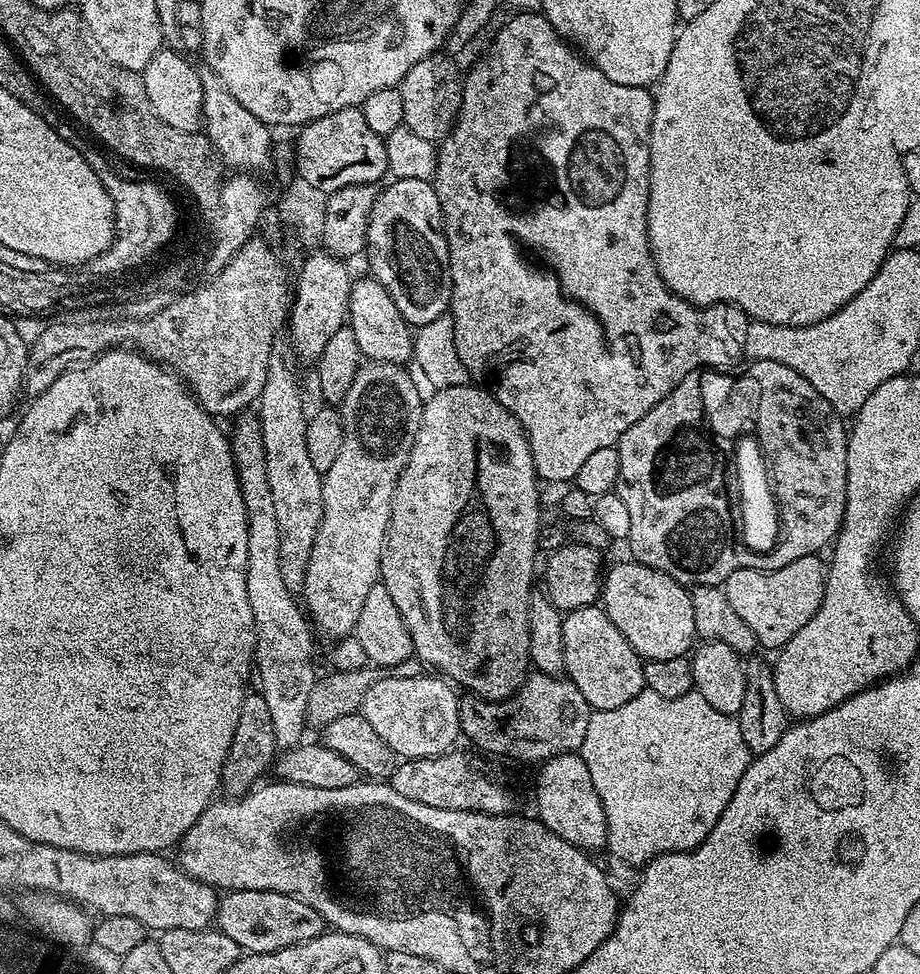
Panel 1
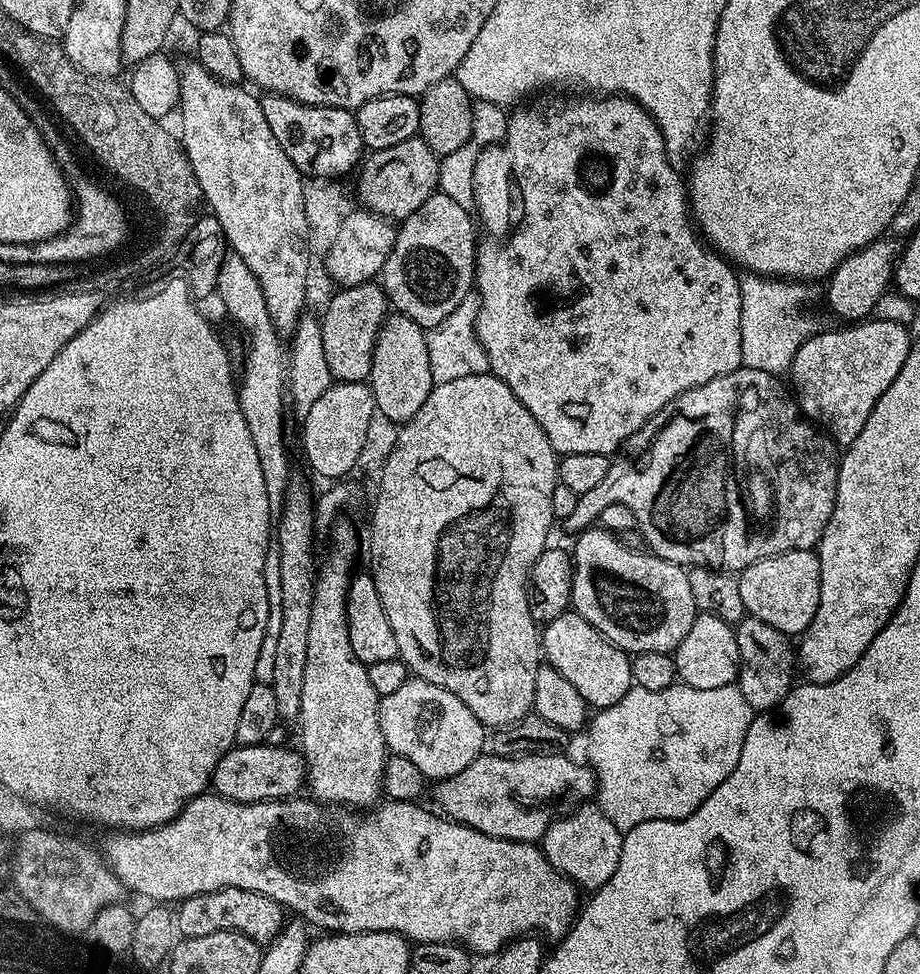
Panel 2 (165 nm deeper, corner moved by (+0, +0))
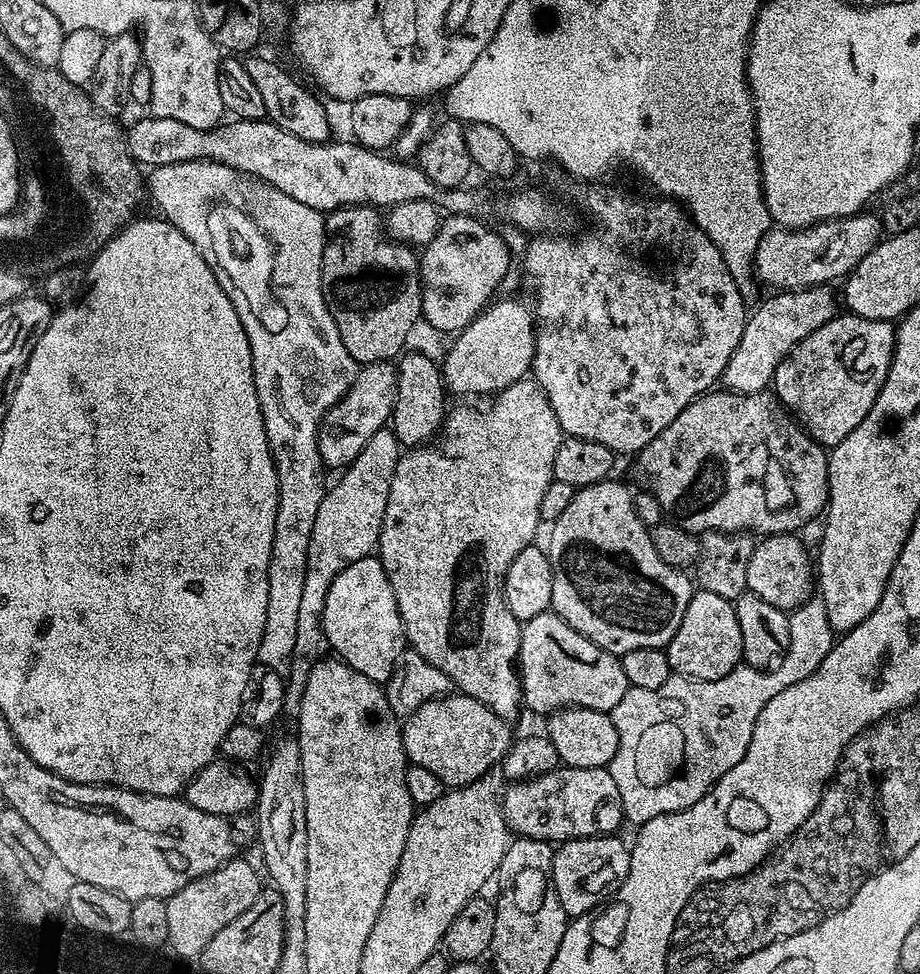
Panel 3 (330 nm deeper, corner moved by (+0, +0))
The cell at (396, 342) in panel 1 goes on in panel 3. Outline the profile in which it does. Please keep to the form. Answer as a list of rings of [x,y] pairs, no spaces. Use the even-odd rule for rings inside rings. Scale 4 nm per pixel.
[[[405,351],[395,361],[396,366],[396,397],[392,407],[390,429],[399,443],[404,446],[427,444],[444,427],[444,396],[446,385],[442,368],[424,352]]]

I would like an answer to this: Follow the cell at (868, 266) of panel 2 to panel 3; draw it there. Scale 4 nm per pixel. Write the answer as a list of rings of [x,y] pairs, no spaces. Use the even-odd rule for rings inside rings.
[[[815,284],[812,288],[780,290],[768,294],[755,309],[751,309],[746,326],[742,330],[742,342],[734,350],[722,377],[727,391],[742,394],[763,392],[773,383],[777,366],[786,358],[788,352],[807,335],[814,333],[824,323],[838,315],[838,296],[827,284]]]

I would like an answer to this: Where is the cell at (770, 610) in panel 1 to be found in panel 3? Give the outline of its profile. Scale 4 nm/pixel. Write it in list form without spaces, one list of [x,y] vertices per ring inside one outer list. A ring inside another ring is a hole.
[[[765,535],[757,543],[754,554],[750,554],[750,562],[746,566],[748,591],[789,614],[814,596],[814,560],[808,557],[803,542],[796,536],[799,535]]]

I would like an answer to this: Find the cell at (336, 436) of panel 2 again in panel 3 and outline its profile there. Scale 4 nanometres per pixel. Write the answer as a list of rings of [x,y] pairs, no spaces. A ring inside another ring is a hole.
[[[395,363],[363,365],[346,394],[320,420],[316,445],[324,465],[329,469],[344,470],[352,464],[375,432],[391,421],[395,397]]]

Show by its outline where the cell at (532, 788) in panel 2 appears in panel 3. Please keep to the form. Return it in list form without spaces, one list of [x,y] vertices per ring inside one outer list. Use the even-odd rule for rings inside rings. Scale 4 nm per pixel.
[[[557,766],[541,776],[533,776],[531,780],[518,780],[509,783],[502,792],[502,807],[504,810],[504,820],[509,829],[517,837],[529,836],[535,840],[547,840],[549,842],[563,842],[566,840],[577,840],[583,836],[611,836],[619,833],[620,824],[625,823],[624,811],[622,810],[622,794],[618,794],[618,786],[614,783],[614,778],[608,773],[607,768],[570,768],[567,766]]]

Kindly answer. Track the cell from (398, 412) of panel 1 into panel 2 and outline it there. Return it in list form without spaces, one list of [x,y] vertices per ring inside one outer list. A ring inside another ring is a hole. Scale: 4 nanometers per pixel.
[[[341,519],[332,524],[332,541],[328,553],[323,553],[314,586],[314,604],[310,606],[310,634],[306,649],[306,683],[302,685],[300,707],[300,744],[306,765],[306,784],[317,801],[333,806],[372,806],[381,799],[384,786],[384,764],[389,758],[388,743],[382,738],[380,725],[380,698],[370,682],[368,665],[356,657],[350,646],[350,626],[346,618],[348,586],[352,582],[356,551],[361,551],[362,540],[356,537],[356,528]]]

